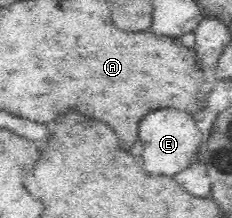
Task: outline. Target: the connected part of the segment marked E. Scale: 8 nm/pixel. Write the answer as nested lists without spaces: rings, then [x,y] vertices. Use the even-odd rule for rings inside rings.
[[[154,111],[144,117],[144,123],[140,123],[140,141],[144,145],[144,165],[146,171],[154,175],[176,175],[184,169],[188,169],[192,163],[198,161],[198,149],[204,141],[200,137],[200,130],[194,125],[191,115],[184,115],[180,111]]]

